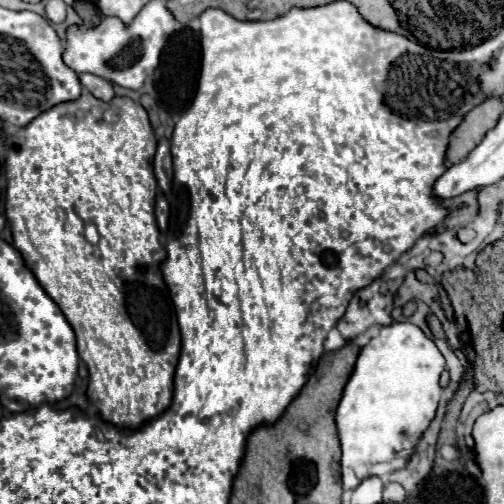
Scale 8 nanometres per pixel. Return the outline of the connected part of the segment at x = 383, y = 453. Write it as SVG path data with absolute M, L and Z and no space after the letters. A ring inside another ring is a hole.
M394 322L384 326L360 352L356 368L344 388L342 400L336 410L336 426L342 444L342 482L346 490L354 490L362 480L402 470L410 464L412 454L424 430L436 416L438 402L442 396L440 374L446 370L446 360L436 344L424 336L424 332L410 322Z

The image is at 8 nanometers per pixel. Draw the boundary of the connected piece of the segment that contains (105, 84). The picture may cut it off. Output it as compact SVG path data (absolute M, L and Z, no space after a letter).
M80 74L80 84L90 90L98 100L102 102L110 102L114 98L114 90L112 90L112 84L104 78L98 78L94 74Z

